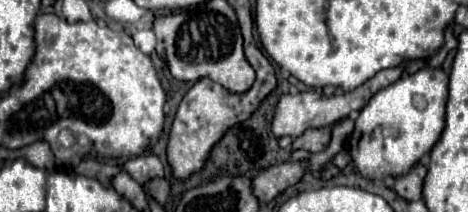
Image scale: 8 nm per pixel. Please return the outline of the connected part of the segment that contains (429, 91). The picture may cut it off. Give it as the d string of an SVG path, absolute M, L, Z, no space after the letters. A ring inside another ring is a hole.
M420 69L414 75L400 77L386 89L380 89L368 105L360 111L354 131L348 139L348 153L352 157L352 167L356 173L360 173L364 179L386 179L386 177L400 177L406 175L424 155L432 151L432 147L438 143L442 131L444 131L444 115L446 115L446 101L448 101L448 75L442 69ZM414 97L424 99L424 107L418 107L414 103Z

